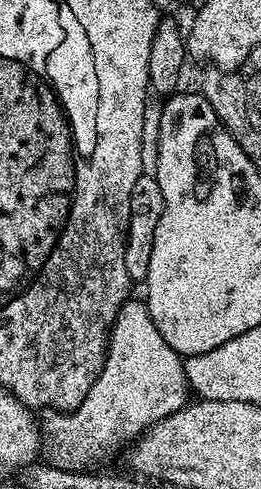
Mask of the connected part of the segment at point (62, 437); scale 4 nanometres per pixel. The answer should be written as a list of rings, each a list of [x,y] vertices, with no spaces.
[[[135,299],[125,302],[111,328],[107,355],[89,395],[66,415],[59,411],[46,414],[45,429],[52,433],[51,453],[59,468],[90,470],[94,461],[105,460],[107,453],[115,453],[127,440],[130,442],[131,433],[146,433],[155,422],[188,404],[183,363],[184,358],[161,339],[146,304]]]

